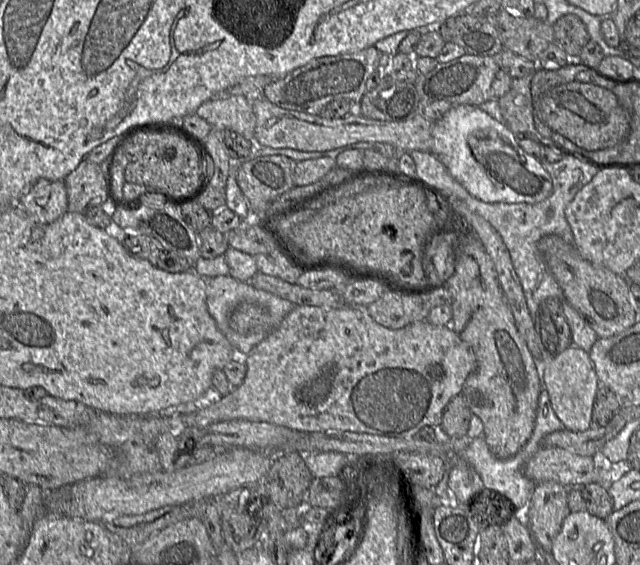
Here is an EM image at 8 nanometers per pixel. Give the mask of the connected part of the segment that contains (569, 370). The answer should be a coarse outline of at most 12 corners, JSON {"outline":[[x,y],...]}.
{"outline":[[569,347],[543,389],[565,429],[591,427],[599,386],[589,354]]}

